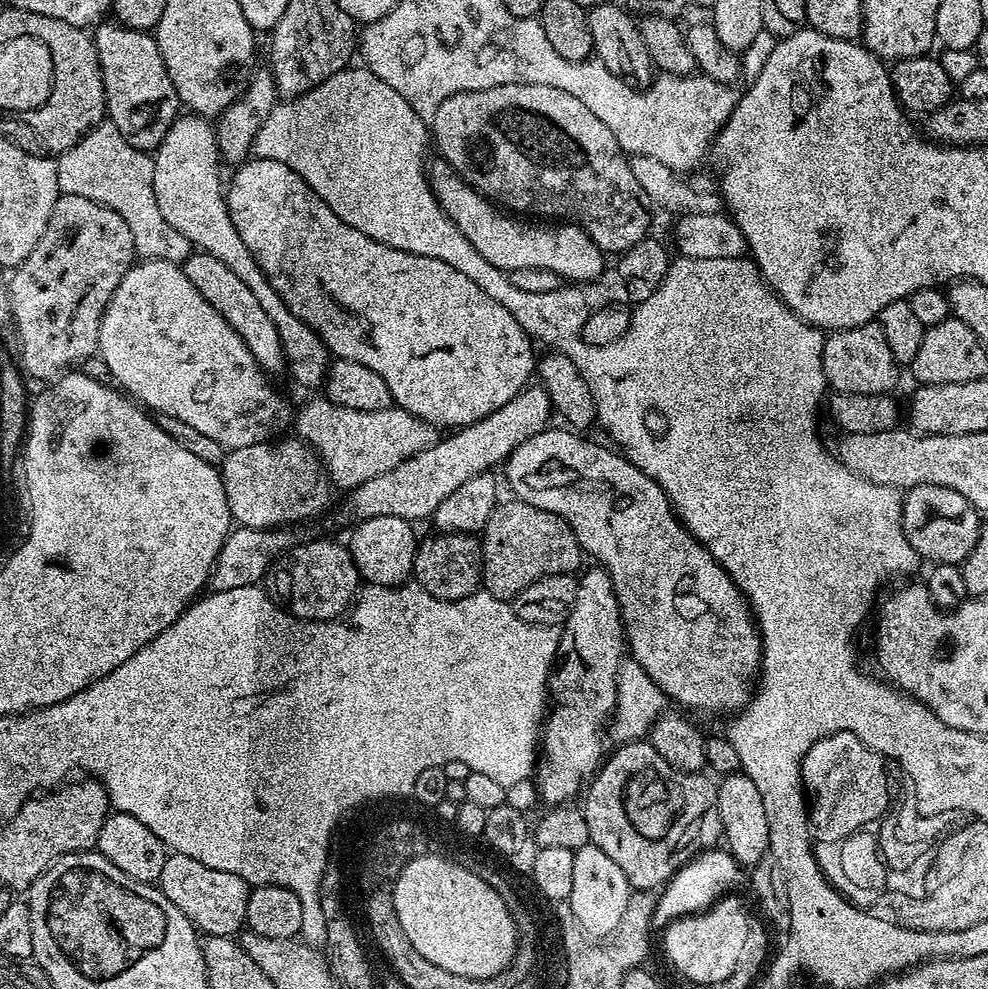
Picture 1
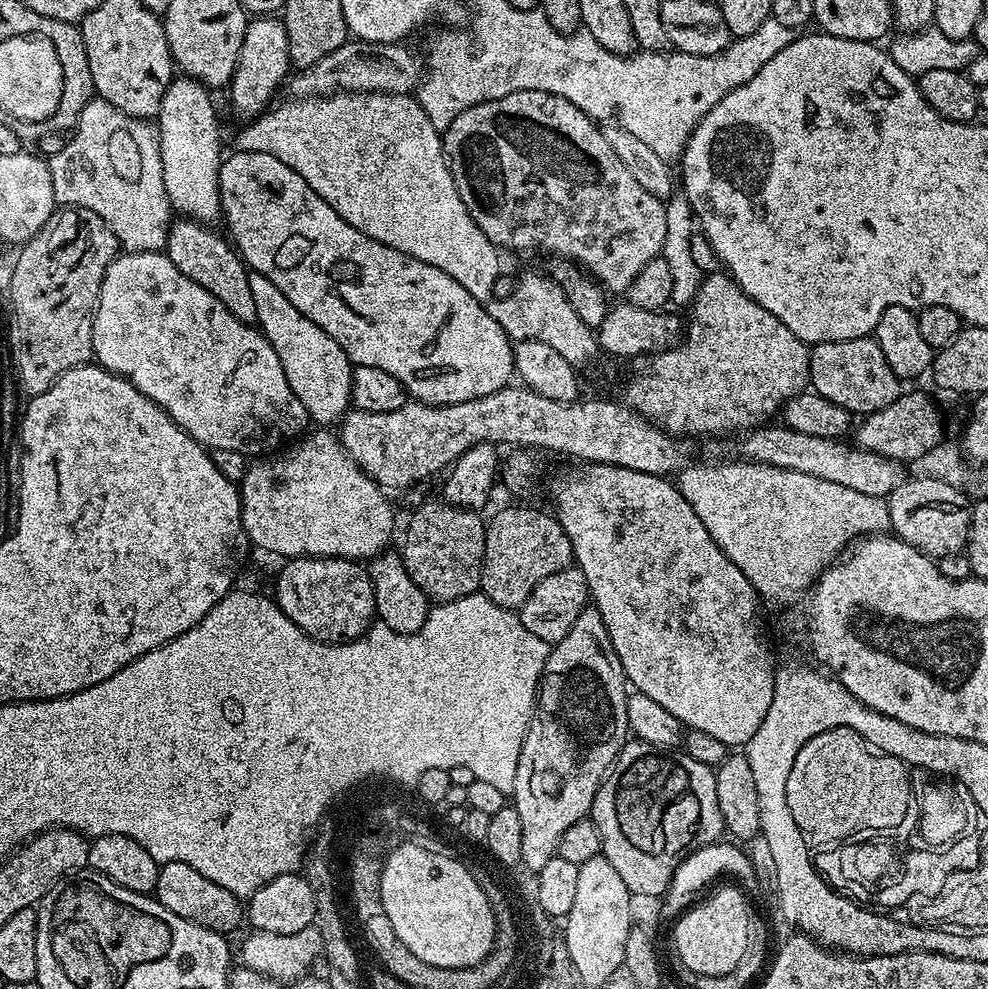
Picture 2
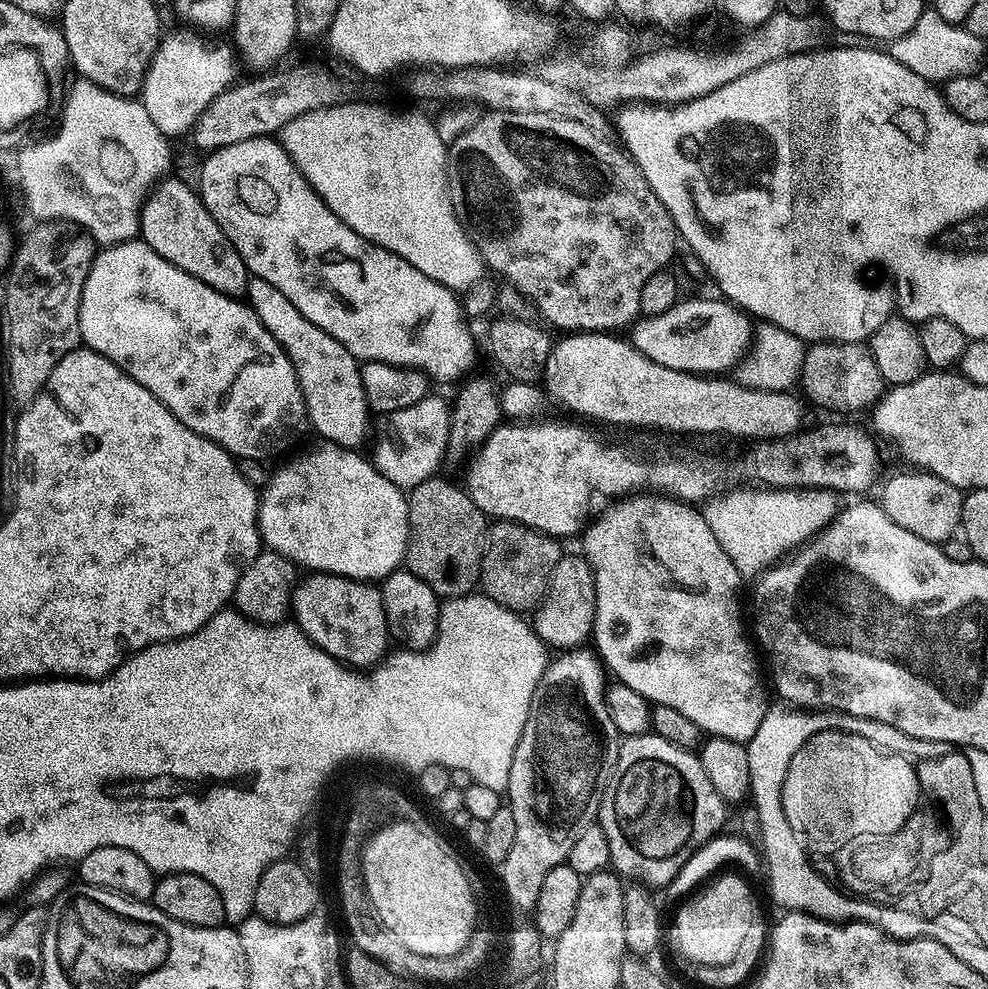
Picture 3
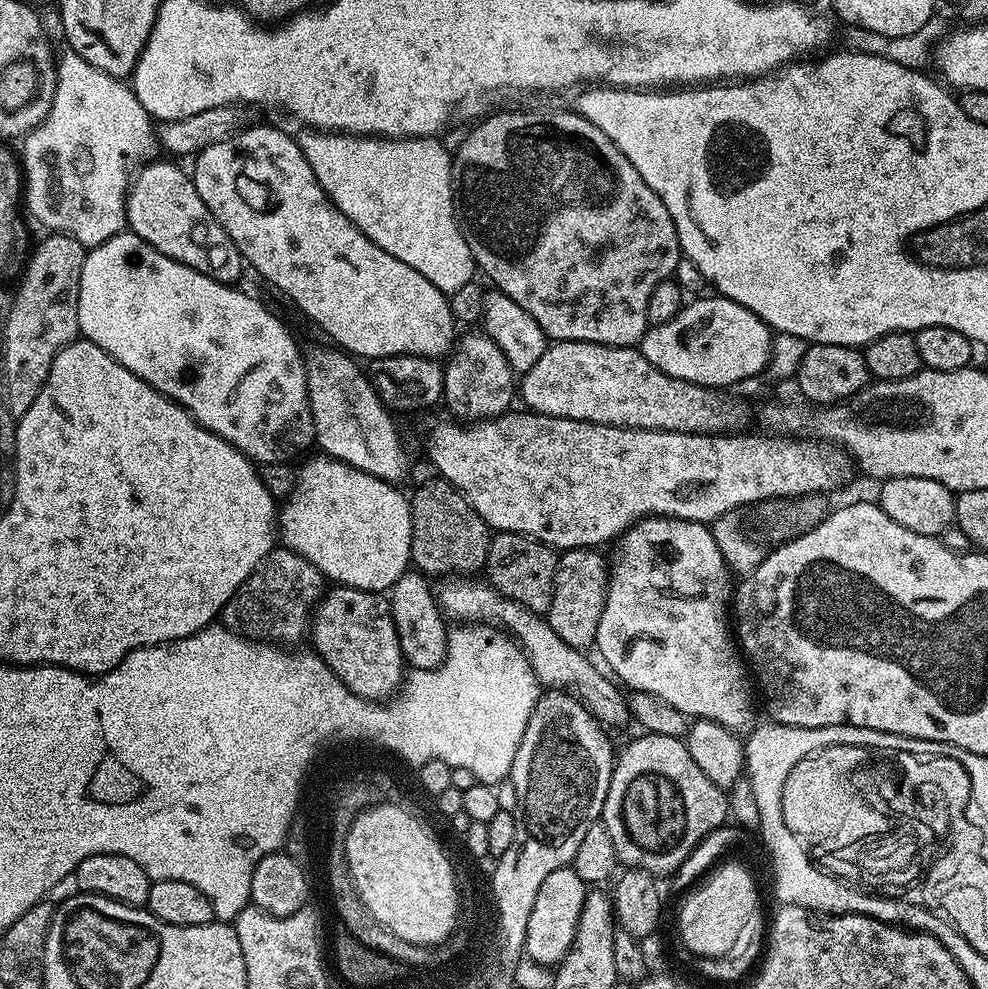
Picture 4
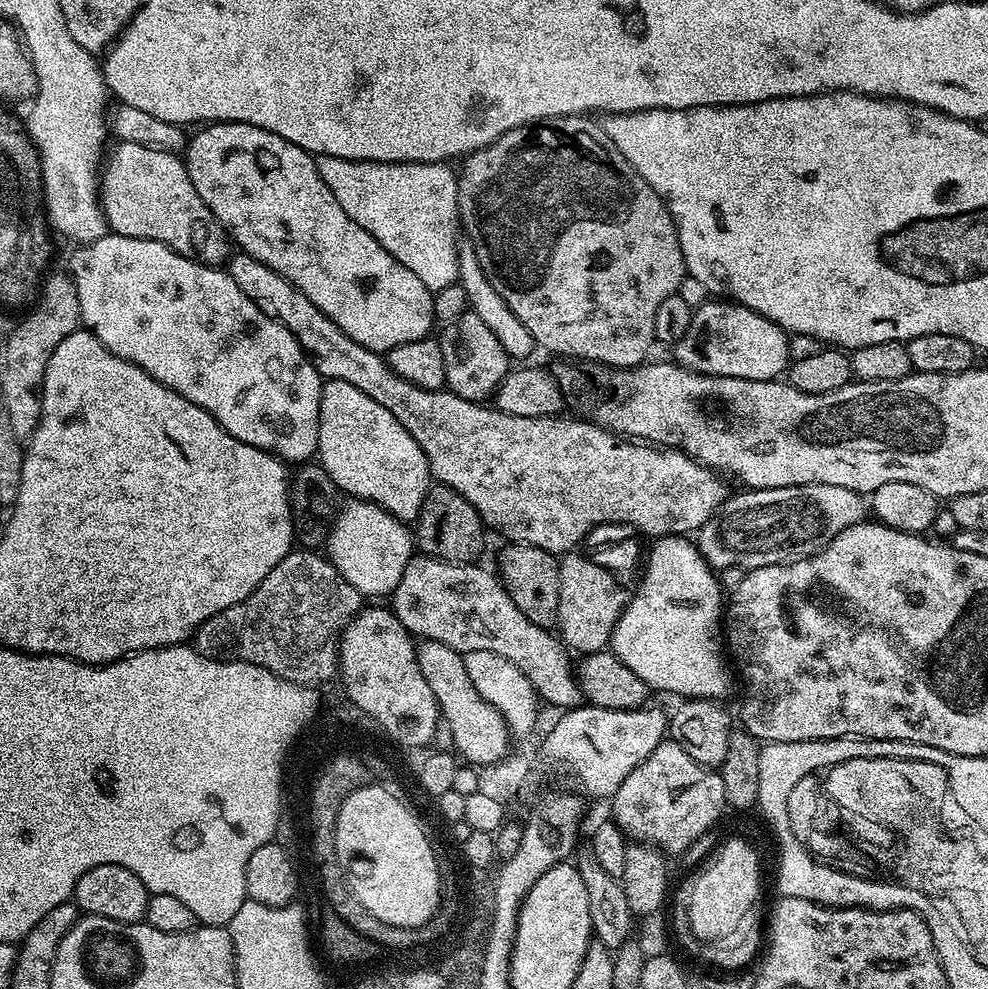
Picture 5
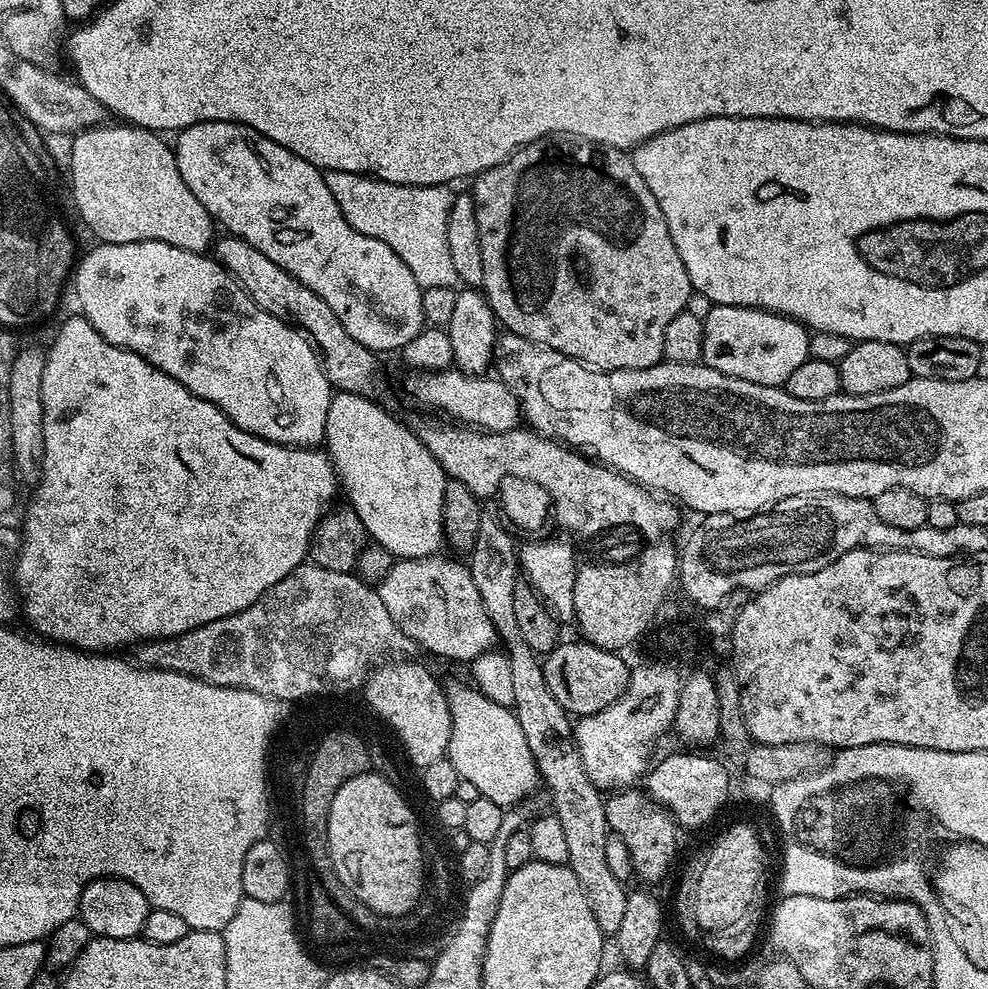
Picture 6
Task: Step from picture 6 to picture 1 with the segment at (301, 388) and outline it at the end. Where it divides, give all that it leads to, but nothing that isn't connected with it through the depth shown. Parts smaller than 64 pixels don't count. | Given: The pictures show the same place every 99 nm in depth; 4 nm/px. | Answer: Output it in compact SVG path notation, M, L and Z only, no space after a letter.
M140 260L133 264L132 269L122 278L122 282L118 282L118 290L114 290L104 311L104 317L100 323L98 356L108 368L108 376L131 399L139 402L145 409L151 410L153 413L169 415L178 418L181 422L186 422L199 433L206 434L211 440L220 443L225 450L275 441L277 438L283 437L287 433L284 431L287 428L289 431L290 425L293 423L293 405L288 405L287 398L268 381L271 380L269 373L261 370L254 354L250 354L250 350L246 350L246 342L242 342L242 338L238 334L234 334L234 326L230 326L230 322L226 322L226 318L222 318L222 314L218 314L218 310L214 310L214 306L210 306L210 302L206 302L206 298L202 298L202 294L198 294L197 288L190 283L190 278L186 278L183 267L179 264L171 264L165 260Z

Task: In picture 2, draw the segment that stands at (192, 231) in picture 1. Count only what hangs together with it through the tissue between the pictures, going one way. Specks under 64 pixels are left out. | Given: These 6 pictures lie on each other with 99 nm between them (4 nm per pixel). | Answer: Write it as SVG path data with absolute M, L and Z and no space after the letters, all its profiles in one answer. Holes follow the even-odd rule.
M191 78L173 79L162 98L158 131L160 133L160 153L162 154L162 174L164 175L164 194L167 203L176 208L181 217L211 225L221 219L220 211L220 124L216 121L216 108L212 105L209 89ZM249 271L248 281L250 290L254 293L254 310L256 324L260 333L274 346L274 354L278 354L278 362L282 362L282 370L286 374L286 382L290 382L290 390L302 406L306 406L309 417L316 420L317 425L332 426L344 419L345 412L349 411L352 402L352 370L353 363L348 355L306 314L298 311L290 298L266 278L266 274Z

